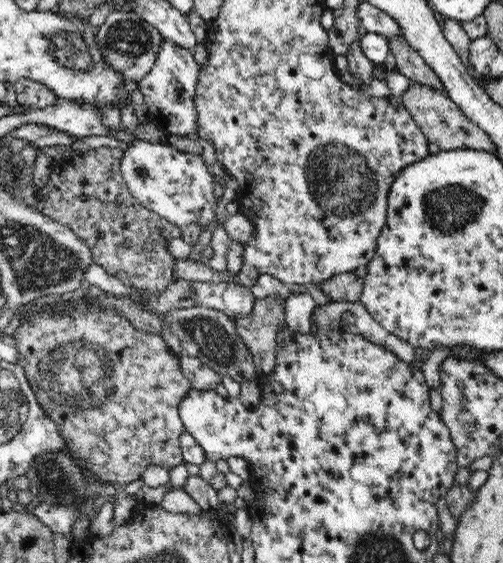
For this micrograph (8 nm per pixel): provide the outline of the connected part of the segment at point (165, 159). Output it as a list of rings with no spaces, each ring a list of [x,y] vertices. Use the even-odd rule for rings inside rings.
[[[136,139],[124,151],[121,161],[121,175],[131,195],[144,207],[180,228],[196,223],[201,229],[211,225],[217,229],[215,214],[218,199],[213,196],[214,178],[212,169],[203,157],[181,152],[164,140],[149,142]]]

